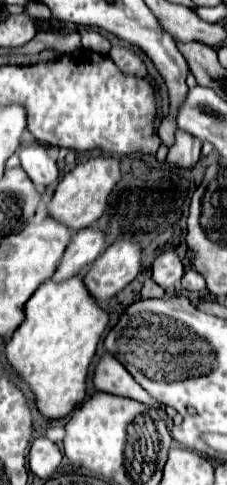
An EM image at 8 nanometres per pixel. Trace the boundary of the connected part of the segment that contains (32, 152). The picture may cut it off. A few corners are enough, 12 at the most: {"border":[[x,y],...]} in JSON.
{"border":[[44,145],[20,149],[22,169],[36,187],[58,181]]}

